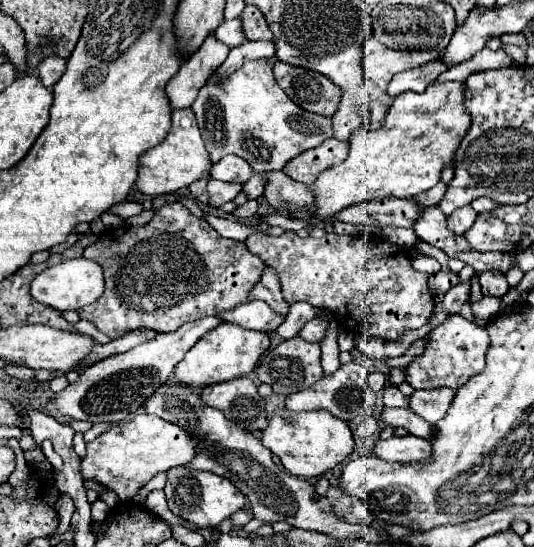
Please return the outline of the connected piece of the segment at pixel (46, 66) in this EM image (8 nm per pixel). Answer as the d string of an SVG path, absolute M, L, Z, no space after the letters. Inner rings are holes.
M49 56L49 58L43 58L39 64L37 64L37 76L39 80L43 82L43 86L53 86L65 72L65 60L59 58L59 56Z

